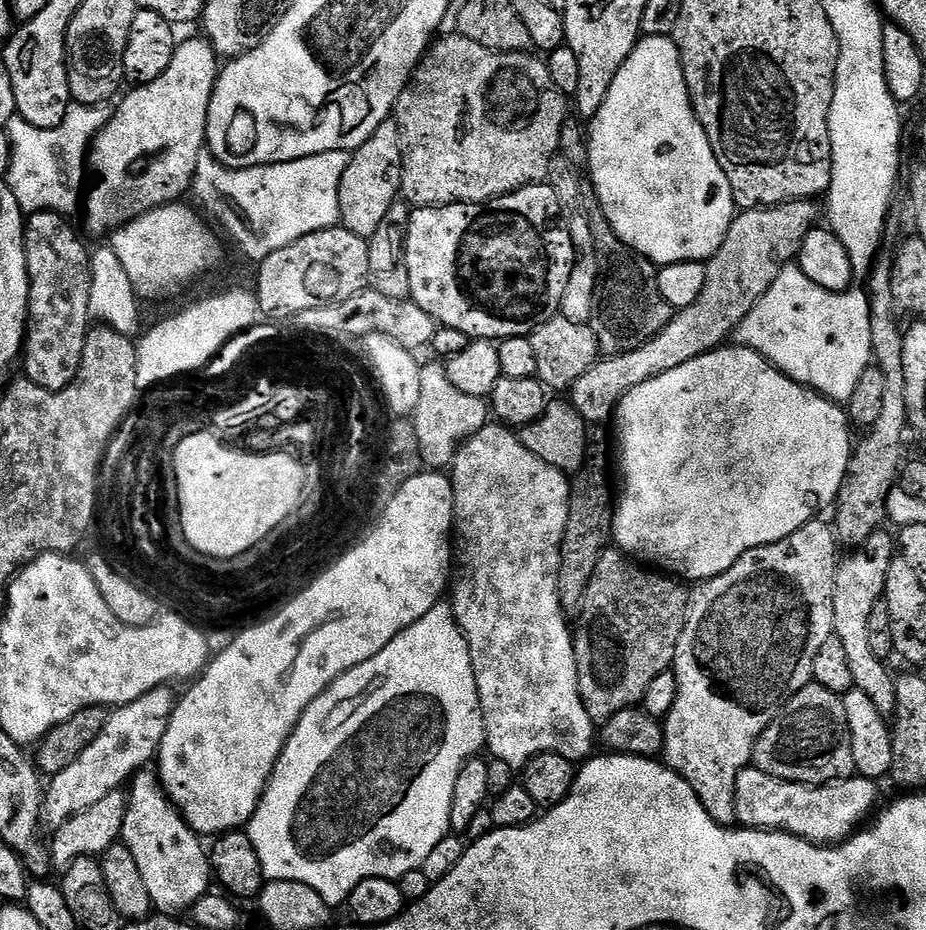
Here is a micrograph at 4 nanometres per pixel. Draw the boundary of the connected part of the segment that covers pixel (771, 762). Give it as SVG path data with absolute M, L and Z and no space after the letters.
M815 682L802 686L802 690L798 690L798 694L790 698L790 702L786 702L786 706L774 718L774 722L770 722L766 730L762 730L752 751L752 764L774 778L795 784L819 786L855 776L854 750L850 750L850 726L846 722L843 695L834 690L826 690L826 686Z

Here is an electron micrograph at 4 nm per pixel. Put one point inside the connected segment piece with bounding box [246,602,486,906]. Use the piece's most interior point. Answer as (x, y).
(362, 790)

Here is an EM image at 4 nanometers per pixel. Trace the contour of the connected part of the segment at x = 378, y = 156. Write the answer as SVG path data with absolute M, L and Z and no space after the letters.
M389 118L382 122L382 126L378 126L378 130L374 130L374 134L361 148L357 148L349 155L346 174L342 174L342 182L338 186L338 206L342 227L359 236L371 238L381 225L382 218L386 218L386 214L389 213L390 206L397 203L401 195L400 179L403 173L404 163L400 157L400 131L395 119Z

